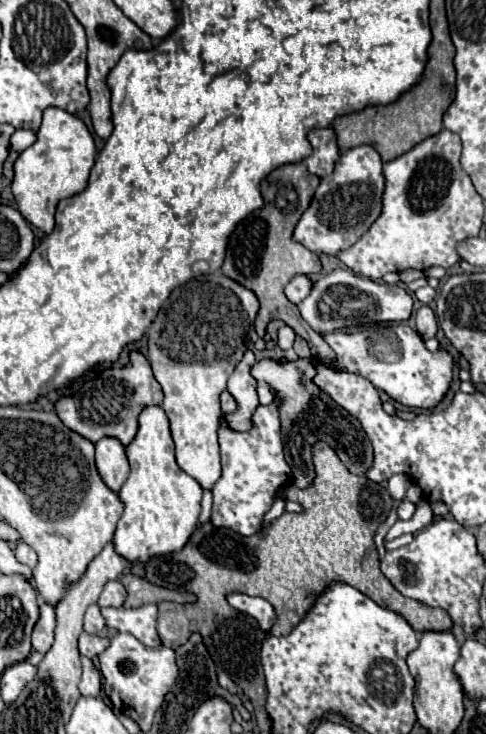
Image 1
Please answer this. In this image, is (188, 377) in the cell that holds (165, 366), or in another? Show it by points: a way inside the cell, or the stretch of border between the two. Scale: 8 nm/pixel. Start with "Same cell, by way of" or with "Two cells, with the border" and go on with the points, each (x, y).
Same cell, by way of (178, 367)

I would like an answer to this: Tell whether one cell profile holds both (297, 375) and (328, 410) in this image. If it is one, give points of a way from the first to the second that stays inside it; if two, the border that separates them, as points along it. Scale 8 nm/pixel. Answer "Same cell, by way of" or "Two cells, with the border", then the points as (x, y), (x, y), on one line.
Same cell, by way of (297, 388), (311, 411)

